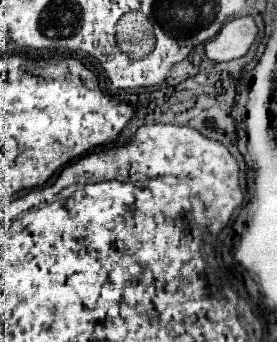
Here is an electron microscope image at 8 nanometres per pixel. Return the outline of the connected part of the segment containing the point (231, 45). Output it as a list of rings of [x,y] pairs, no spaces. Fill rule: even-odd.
[[[239,16],[229,20],[219,34],[205,42],[205,56],[213,62],[229,62],[247,54],[257,36],[257,26],[251,16]]]

